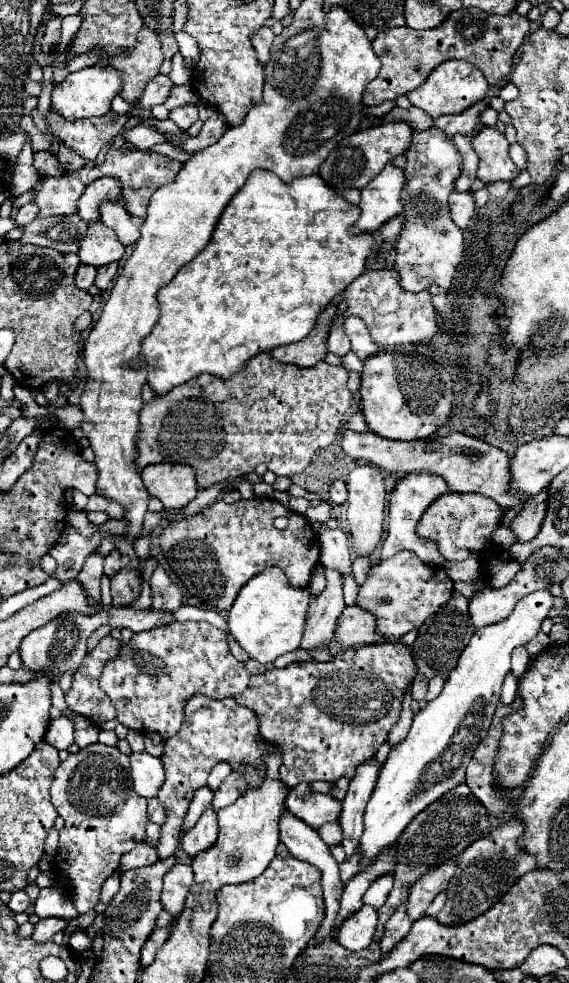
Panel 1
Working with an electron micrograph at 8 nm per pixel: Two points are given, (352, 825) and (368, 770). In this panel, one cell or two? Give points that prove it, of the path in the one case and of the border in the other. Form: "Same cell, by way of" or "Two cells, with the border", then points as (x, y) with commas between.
Same cell, by way of (350, 824), (354, 805)

